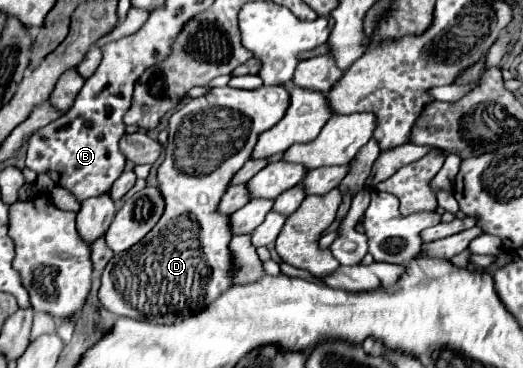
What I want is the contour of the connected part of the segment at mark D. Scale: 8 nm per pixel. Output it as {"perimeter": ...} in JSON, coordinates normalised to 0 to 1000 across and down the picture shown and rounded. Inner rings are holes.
{"perimeter":[[[503,231],[484,247],[419,236],[419,253],[400,247],[380,269],[365,269],[327,313],[319,416],[315,438],[304,448],[300,465],[300,508],[315,546],[315,573],[308,584],[308,601],[262,666],[228,693],[216,693],[216,704],[205,715],[189,785],[189,818],[197,823],[201,840],[208,840],[220,856],[250,861],[262,872],[315,878],[315,867],[327,851],[335,856],[350,840],[380,851],[426,791],[446,780],[449,715],[438,682],[438,655],[446,633],[438,584],[419,579],[415,563],[426,524],[442,503],[446,476],[468,448],[468,438],[476,438],[495,367],[518,351],[526,334],[533,334],[549,291],[553,291],[549,236]]]}

